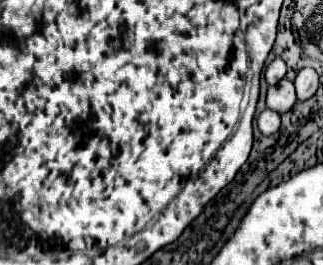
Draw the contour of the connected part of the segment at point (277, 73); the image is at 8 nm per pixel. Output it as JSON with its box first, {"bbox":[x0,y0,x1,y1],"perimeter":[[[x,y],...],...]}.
{"bbox":[265,57,287,85],"perimeter":[[[275,57],[275,59],[267,65],[267,69],[265,69],[265,81],[267,81],[269,85],[277,85],[277,83],[285,77],[285,73],[287,73],[285,61],[279,59],[279,57]]]}

